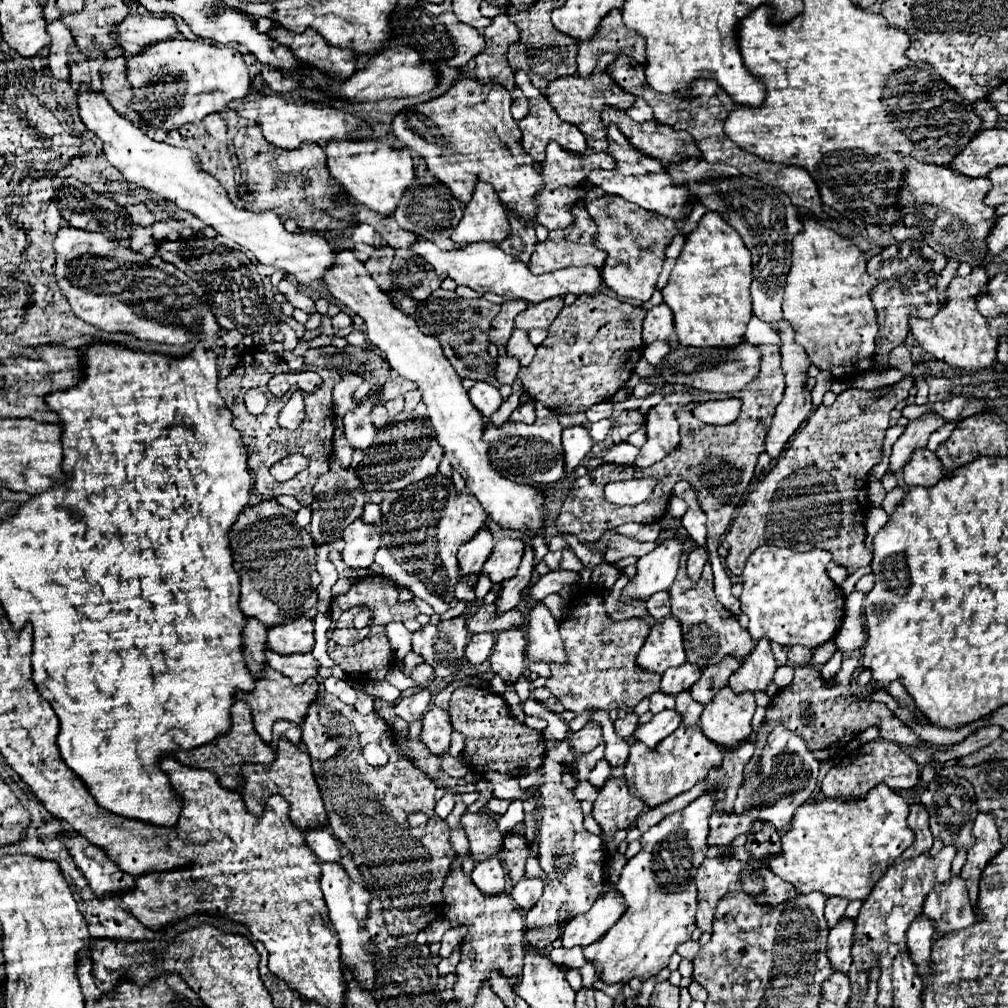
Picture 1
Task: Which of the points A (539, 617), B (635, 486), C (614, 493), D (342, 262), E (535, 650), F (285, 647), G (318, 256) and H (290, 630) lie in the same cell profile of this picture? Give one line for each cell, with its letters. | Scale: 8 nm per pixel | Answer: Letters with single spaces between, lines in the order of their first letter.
A E
B C
D
F H
G

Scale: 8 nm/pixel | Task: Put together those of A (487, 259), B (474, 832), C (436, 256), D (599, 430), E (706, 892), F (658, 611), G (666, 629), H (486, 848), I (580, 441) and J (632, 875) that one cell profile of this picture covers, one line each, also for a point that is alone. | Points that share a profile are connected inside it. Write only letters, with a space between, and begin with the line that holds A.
A C
B H
D
E
F
G
I
J

